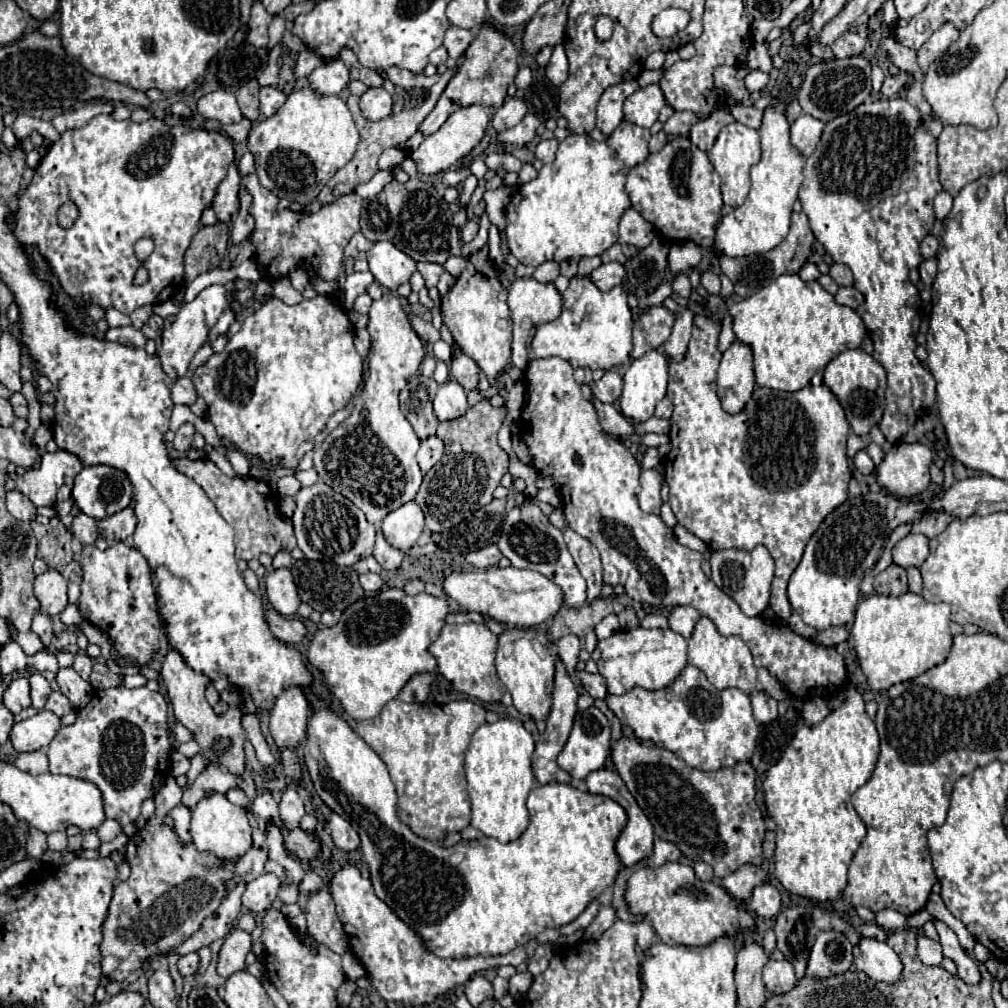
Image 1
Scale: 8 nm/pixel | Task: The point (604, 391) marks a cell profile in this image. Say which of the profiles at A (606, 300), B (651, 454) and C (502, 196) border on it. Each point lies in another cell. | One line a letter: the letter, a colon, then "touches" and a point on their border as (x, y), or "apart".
A: touches (613, 368)
B: apart
C: apart

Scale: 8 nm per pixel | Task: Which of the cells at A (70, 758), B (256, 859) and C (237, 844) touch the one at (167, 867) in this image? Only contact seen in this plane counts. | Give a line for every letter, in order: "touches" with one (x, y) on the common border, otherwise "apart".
A: touches (160, 785)
B: touches (230, 877)
C: touches (210, 854)

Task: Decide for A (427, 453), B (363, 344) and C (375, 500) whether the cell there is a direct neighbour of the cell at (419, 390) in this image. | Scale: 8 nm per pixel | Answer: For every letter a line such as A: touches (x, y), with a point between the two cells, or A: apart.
A: touches (428, 437)
B: apart
C: touches (402, 411)

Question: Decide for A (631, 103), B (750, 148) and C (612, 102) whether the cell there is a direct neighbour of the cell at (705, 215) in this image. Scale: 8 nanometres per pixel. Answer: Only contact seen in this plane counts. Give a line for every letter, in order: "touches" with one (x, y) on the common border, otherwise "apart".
A: apart
B: touches (719, 179)
C: apart

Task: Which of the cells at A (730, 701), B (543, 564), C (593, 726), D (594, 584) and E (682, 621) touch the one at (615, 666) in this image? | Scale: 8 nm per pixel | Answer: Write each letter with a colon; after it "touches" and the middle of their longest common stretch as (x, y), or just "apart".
A: touches (647, 688)
B: apart
C: apart
D: apart
E: touches (678, 633)

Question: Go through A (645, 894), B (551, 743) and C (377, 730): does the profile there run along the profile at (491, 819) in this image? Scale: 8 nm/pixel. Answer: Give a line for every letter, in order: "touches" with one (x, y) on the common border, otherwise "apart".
A: apart
B: touches (531, 763)
C: touches (465, 774)

